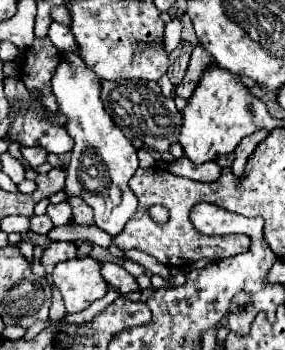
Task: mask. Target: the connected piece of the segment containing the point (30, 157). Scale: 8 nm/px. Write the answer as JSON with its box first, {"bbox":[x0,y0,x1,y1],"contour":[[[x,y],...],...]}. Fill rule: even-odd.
{"bbox":[21,148,47,168],"contour":[[[21,148],[21,154],[33,168],[47,162],[47,152],[43,152],[43,148]]]}

